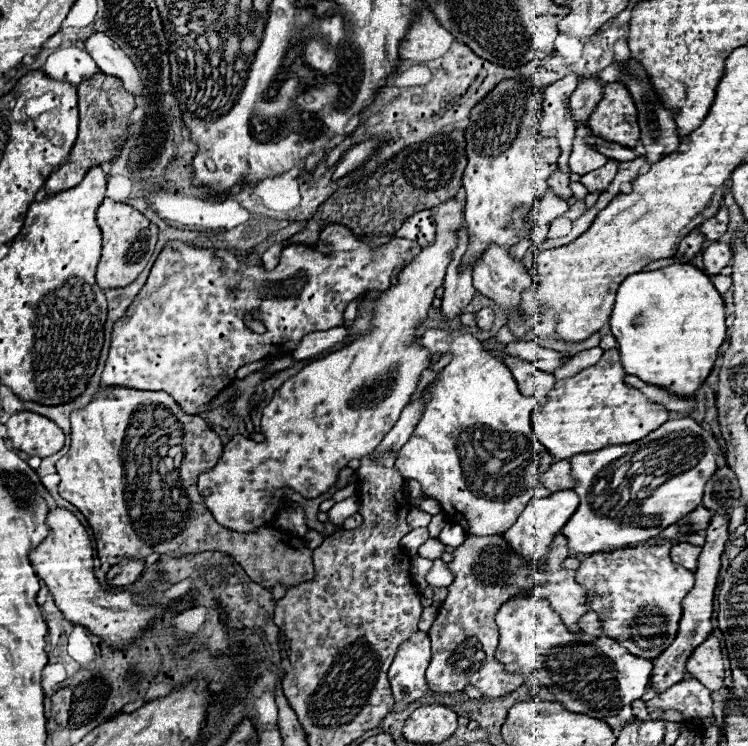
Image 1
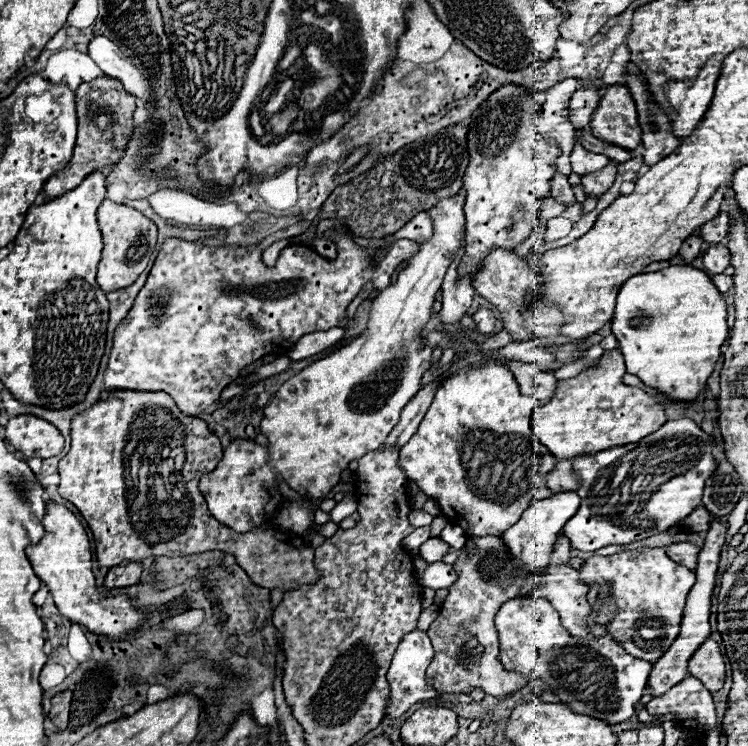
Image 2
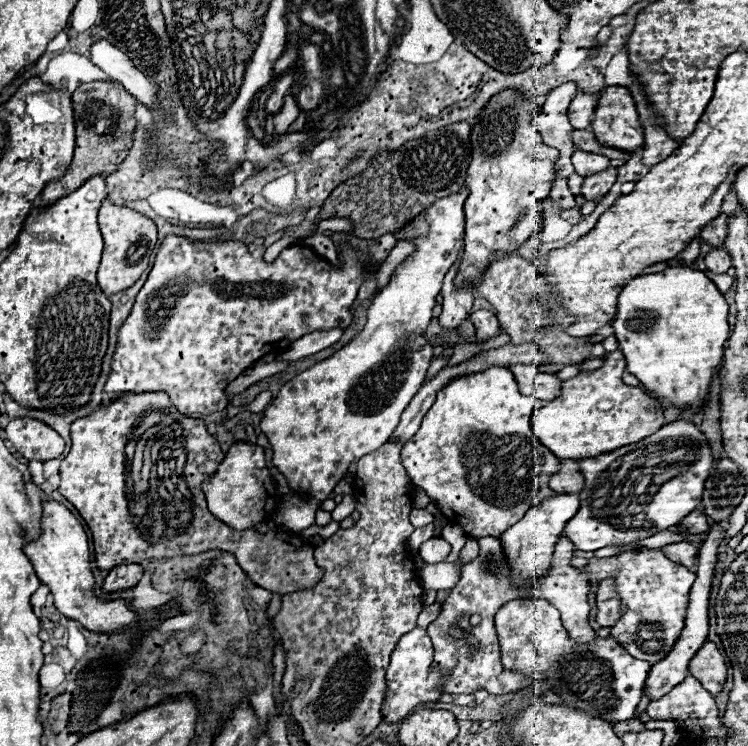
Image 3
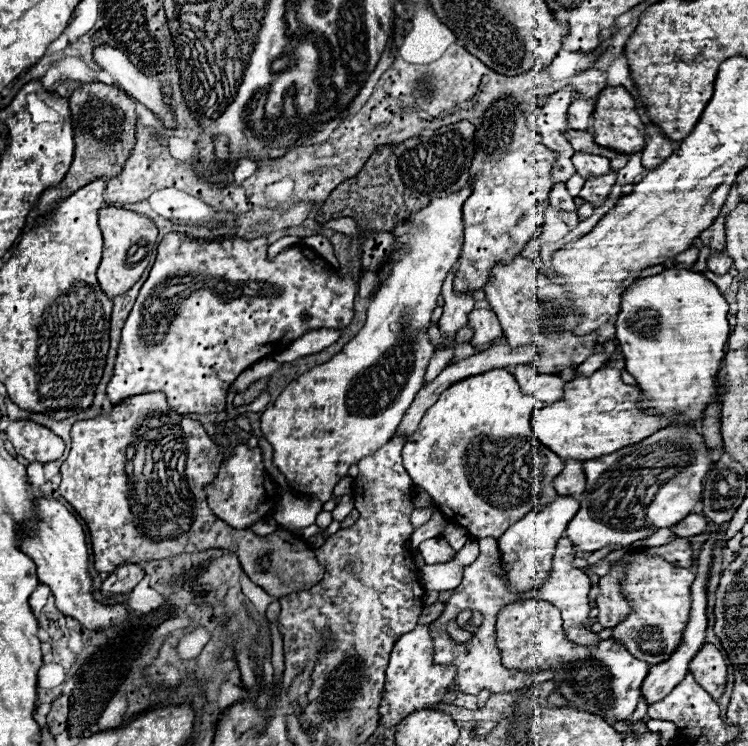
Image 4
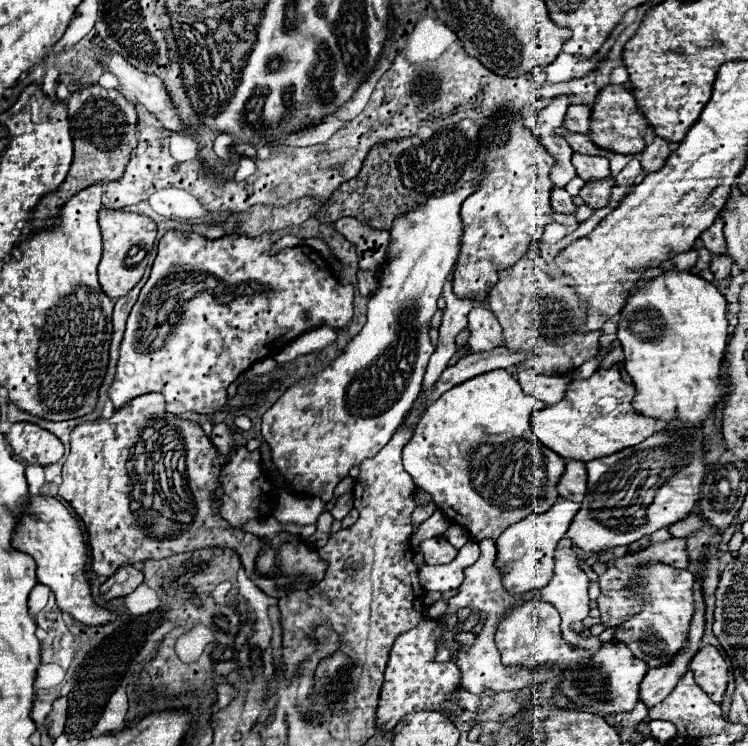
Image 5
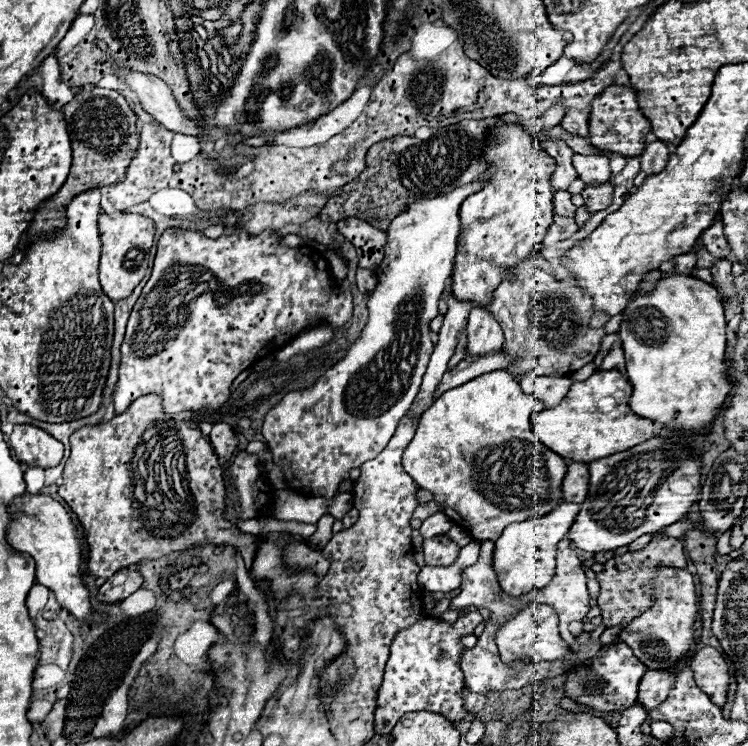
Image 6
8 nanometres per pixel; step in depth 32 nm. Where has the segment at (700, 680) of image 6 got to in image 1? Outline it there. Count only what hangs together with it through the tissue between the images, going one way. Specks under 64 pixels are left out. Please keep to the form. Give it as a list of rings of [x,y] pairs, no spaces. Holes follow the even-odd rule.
[[[708,636],[700,646],[696,646],[686,662],[686,670],[708,690],[718,690],[724,680],[720,640],[716,636]]]

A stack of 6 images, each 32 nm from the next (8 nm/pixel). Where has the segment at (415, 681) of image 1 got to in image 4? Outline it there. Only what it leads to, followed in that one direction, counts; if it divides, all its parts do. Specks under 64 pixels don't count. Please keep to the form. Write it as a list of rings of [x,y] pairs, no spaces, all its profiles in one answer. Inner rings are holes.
[[[416,626],[408,634],[402,634],[390,654],[390,664],[386,668],[386,686],[384,700],[380,702],[380,724],[396,726],[404,716],[412,714],[418,708],[430,708],[442,702],[442,696],[448,692],[448,686],[454,682],[456,668],[438,666],[432,662],[434,644],[428,632],[428,626]]]

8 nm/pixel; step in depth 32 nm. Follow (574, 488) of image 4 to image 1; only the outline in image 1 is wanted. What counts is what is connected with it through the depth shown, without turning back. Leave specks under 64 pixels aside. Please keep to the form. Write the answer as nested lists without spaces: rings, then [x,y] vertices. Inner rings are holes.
[[[558,460],[558,462],[554,462],[554,464],[544,472],[542,484],[544,484],[544,488],[548,488],[550,492],[574,488],[574,480],[572,480],[572,476],[570,476],[570,462],[568,462],[568,460]]]

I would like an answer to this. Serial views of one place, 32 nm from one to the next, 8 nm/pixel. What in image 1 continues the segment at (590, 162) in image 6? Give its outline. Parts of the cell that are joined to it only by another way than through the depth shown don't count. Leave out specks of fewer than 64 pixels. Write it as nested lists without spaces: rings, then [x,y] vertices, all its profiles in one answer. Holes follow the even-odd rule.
[[[578,124],[574,144],[572,144],[572,154],[570,154],[570,172],[580,174],[580,176],[584,172],[592,172],[592,168],[600,168],[608,162],[608,158],[604,154],[600,154],[590,144],[586,144],[588,136],[592,136],[590,128],[586,124]]]

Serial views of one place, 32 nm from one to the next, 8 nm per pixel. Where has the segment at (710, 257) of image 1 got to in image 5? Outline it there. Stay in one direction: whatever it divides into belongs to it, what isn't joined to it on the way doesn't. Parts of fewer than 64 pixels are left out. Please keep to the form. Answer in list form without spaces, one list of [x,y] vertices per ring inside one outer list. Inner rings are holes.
[[[722,254],[722,256],[714,256],[712,260],[710,260],[710,272],[720,280],[720,278],[726,278],[726,276],[730,276],[730,266],[732,266],[732,258],[730,256],[726,256],[726,254]]]

